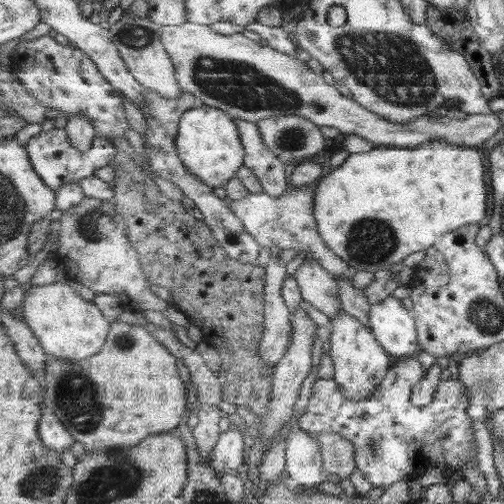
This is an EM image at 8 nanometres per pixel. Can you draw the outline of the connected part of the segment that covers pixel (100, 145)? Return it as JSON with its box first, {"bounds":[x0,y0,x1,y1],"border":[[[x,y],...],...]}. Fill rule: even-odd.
{"bounds":[25,127,118,191],"border":[[[65,127],[40,132],[28,141],[25,148],[30,153],[30,160],[35,171],[39,173],[39,176],[42,176],[45,184],[53,191],[59,190],[63,184],[69,184],[69,182],[79,183],[83,179],[95,175],[95,171],[99,168],[111,165],[118,154],[113,142],[101,136],[95,138],[94,144],[89,151],[82,152],[82,150],[78,150],[73,145],[73,141],[71,141]]]}

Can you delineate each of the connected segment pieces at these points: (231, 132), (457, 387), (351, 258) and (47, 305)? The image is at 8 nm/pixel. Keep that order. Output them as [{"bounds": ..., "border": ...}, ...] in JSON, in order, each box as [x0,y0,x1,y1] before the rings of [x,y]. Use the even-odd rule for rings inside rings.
[{"bounds":[176,105,246,188],"border":[[[204,105],[188,111],[180,123],[176,139],[177,154],[188,172],[211,188],[224,187],[245,165],[246,149],[234,118],[229,113]]]},{"bounds":[298,356,477,487],"border":[[[418,356],[395,360],[381,386],[371,390],[371,395],[363,401],[346,400],[343,387],[334,378],[317,378],[312,387],[309,410],[298,420],[301,422],[299,426],[310,433],[339,434],[354,444],[356,467],[375,487],[388,487],[401,480],[410,481],[423,472],[429,472],[431,468],[440,469],[443,475],[449,470],[463,470],[463,466],[474,468],[477,466],[477,436],[475,436],[475,422],[467,414],[467,408],[472,404],[467,385],[459,378],[457,381],[439,381],[433,401],[429,405],[415,406],[411,401],[413,386],[417,382],[423,382],[428,372]]]},{"bounds":[314,139,489,272],"border":[[[437,139],[414,148],[376,146],[369,152],[350,154],[343,166],[323,176],[317,184],[314,215],[323,241],[353,270],[377,272],[403,262],[413,252],[426,251],[445,234],[481,222],[487,218],[489,198],[487,153],[481,147]]]},{"bounds":[19,283,112,363],"border":[[[65,283],[32,285],[26,290],[25,302],[19,314],[35,331],[49,356],[69,358],[75,363],[97,354],[105,346],[112,327],[112,320],[103,316],[97,304],[85,300],[73,286]]]}]

